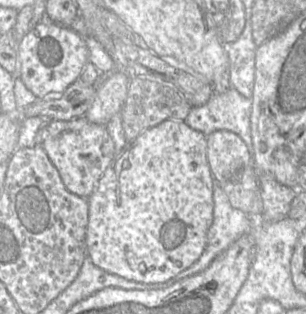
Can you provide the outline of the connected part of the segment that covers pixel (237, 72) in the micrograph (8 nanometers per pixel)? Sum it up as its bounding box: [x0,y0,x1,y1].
[225,21,257,99]

